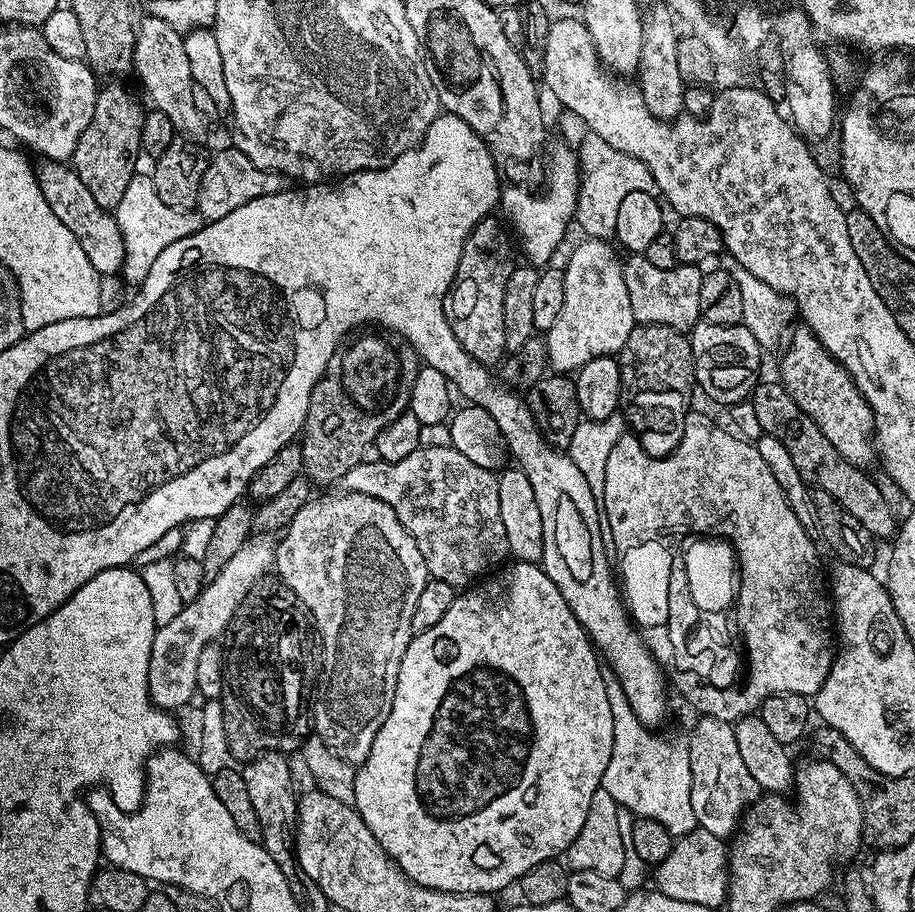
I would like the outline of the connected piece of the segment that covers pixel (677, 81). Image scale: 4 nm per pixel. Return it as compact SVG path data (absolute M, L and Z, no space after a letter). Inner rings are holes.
M656 2L649 8L647 5L643 9L642 15L644 25L642 26L642 54L638 69L638 77L640 76L638 90L642 94L645 106L659 120L671 122L684 112L684 90L686 87L678 70L677 21L674 19L672 11L662 2Z

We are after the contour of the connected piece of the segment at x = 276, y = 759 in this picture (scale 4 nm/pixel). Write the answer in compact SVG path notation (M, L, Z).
M261 752L254 759L243 765L242 771L246 778L246 790L250 790L250 802L254 805L254 811L258 813L258 822L262 826L262 834L259 843L274 858L274 862L287 874L297 871L296 858L296 810L297 810L297 789L292 789L292 768L288 765L289 757L283 752Z

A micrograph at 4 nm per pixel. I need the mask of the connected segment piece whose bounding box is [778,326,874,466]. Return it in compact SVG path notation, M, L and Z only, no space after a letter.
M807 326L793 327L780 360L779 383L798 406L834 442L834 448L852 464L868 466L874 460L872 407L858 390L850 373L818 342Z

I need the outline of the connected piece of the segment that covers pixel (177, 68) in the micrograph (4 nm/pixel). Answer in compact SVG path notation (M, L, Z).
M145 15L141 28L137 30L132 63L135 74L140 75L144 83L143 95L152 99L151 107L166 114L181 137L203 141L206 122L198 111L198 105L194 103L196 85L190 74L190 58L186 58L184 36L168 22L162 22L162 18Z

